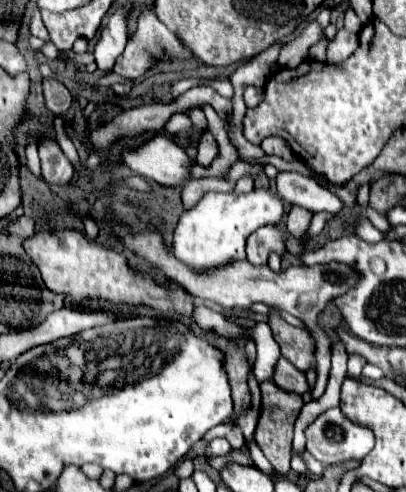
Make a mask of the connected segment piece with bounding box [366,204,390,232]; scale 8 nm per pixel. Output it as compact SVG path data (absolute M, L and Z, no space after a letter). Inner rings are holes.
M369 204L366 206L366 216L371 221L372 226L374 226L374 228L378 228L380 232L388 232L388 230L390 230L388 222L384 220L384 216L378 212L374 212Z

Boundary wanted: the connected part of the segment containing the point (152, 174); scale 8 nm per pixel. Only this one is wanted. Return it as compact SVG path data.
M156 134L152 136L148 142L144 142L142 146L138 148L128 148L128 150L122 150L122 162L140 178L146 178L146 180L154 180L158 184L164 184L164 186L180 186L184 184L190 176L188 176L188 168L192 166L190 160L188 160L188 154L176 146L168 136L164 134Z

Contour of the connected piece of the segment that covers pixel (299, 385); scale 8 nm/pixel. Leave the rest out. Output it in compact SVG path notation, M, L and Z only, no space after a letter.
M280 358L276 368L274 368L274 376L272 382L286 390L286 392L296 392L296 394L304 394L308 390L306 384L306 374L300 372L294 364L290 364L286 358Z

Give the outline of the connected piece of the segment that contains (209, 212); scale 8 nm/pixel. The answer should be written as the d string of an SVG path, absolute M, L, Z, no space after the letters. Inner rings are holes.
M252 190L244 194L208 192L192 210L186 210L174 230L172 252L192 268L212 268L212 264L228 264L228 260L244 258L246 238L266 224L276 224L284 218L284 202L268 190Z

